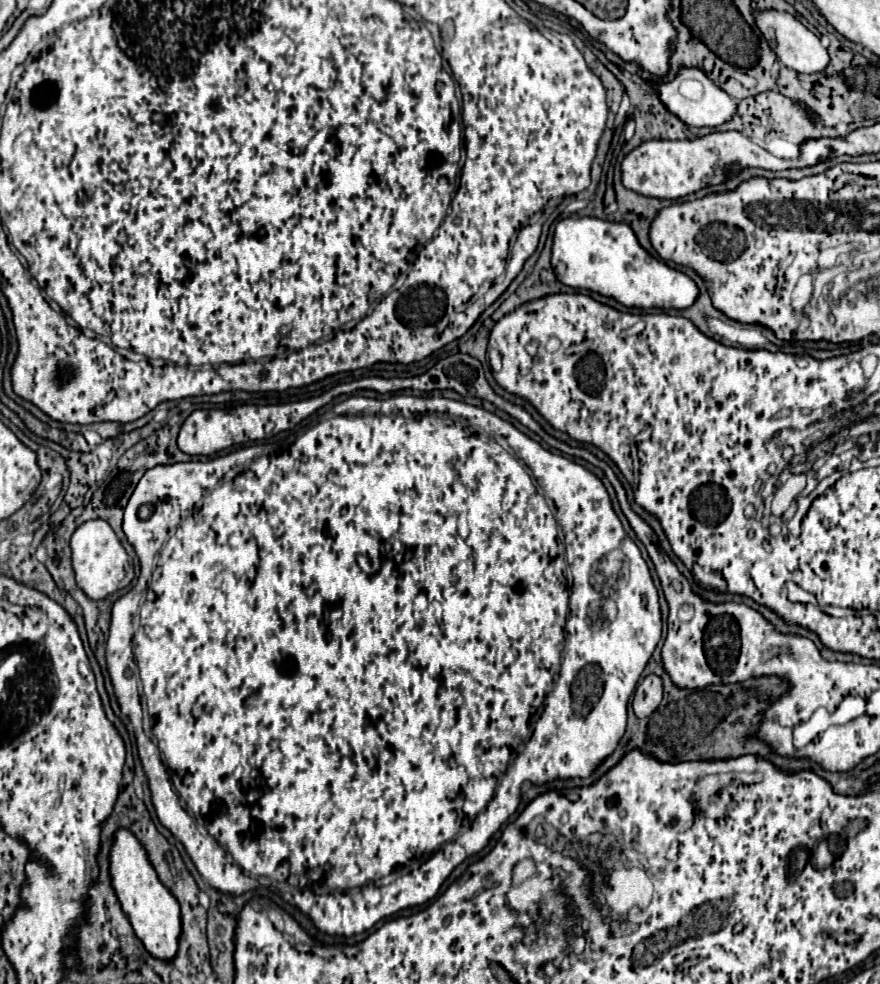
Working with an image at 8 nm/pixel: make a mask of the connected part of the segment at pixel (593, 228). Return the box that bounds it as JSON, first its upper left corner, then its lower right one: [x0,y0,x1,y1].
[552,216,700,310]

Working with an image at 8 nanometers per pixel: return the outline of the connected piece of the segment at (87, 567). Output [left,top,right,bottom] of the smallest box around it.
[70,520,134,600]

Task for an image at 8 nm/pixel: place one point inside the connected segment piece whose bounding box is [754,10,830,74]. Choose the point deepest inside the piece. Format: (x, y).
(798, 48)

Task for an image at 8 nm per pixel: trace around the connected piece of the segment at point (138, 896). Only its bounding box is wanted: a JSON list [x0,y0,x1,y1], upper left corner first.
[110,830,182,960]

